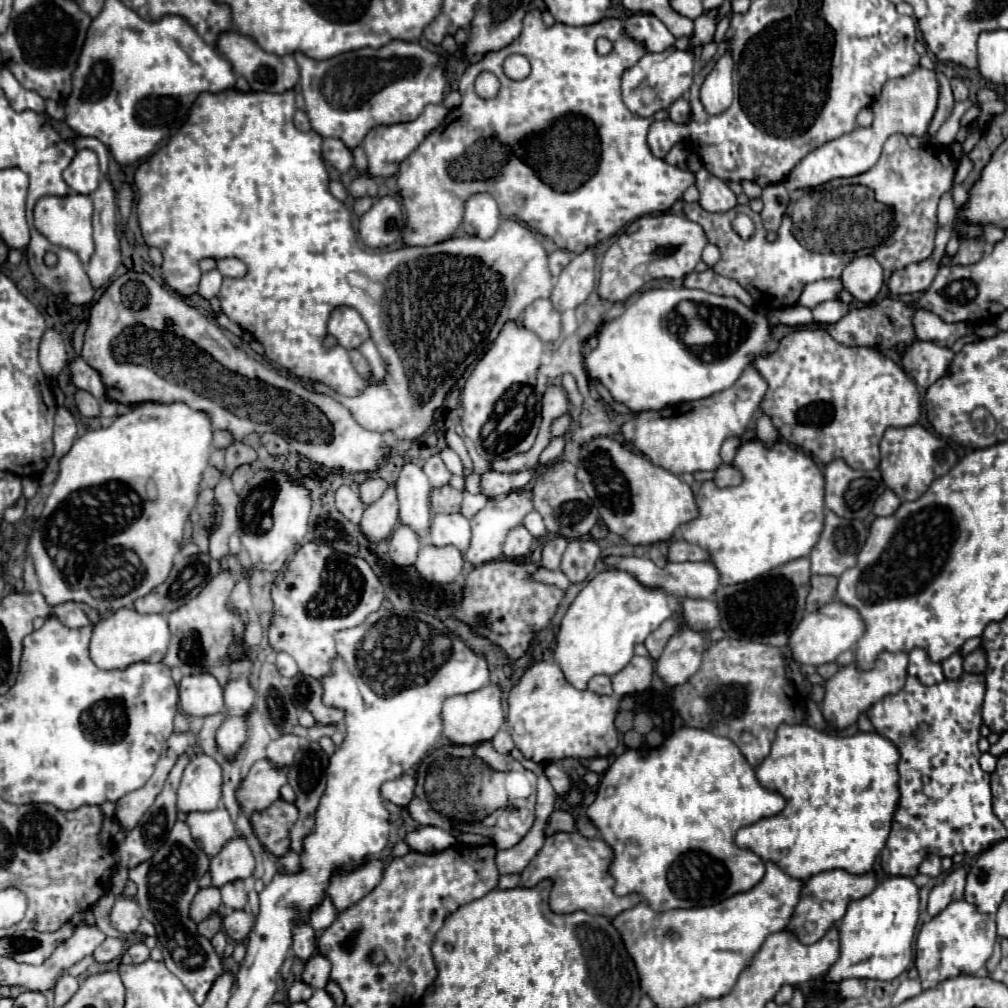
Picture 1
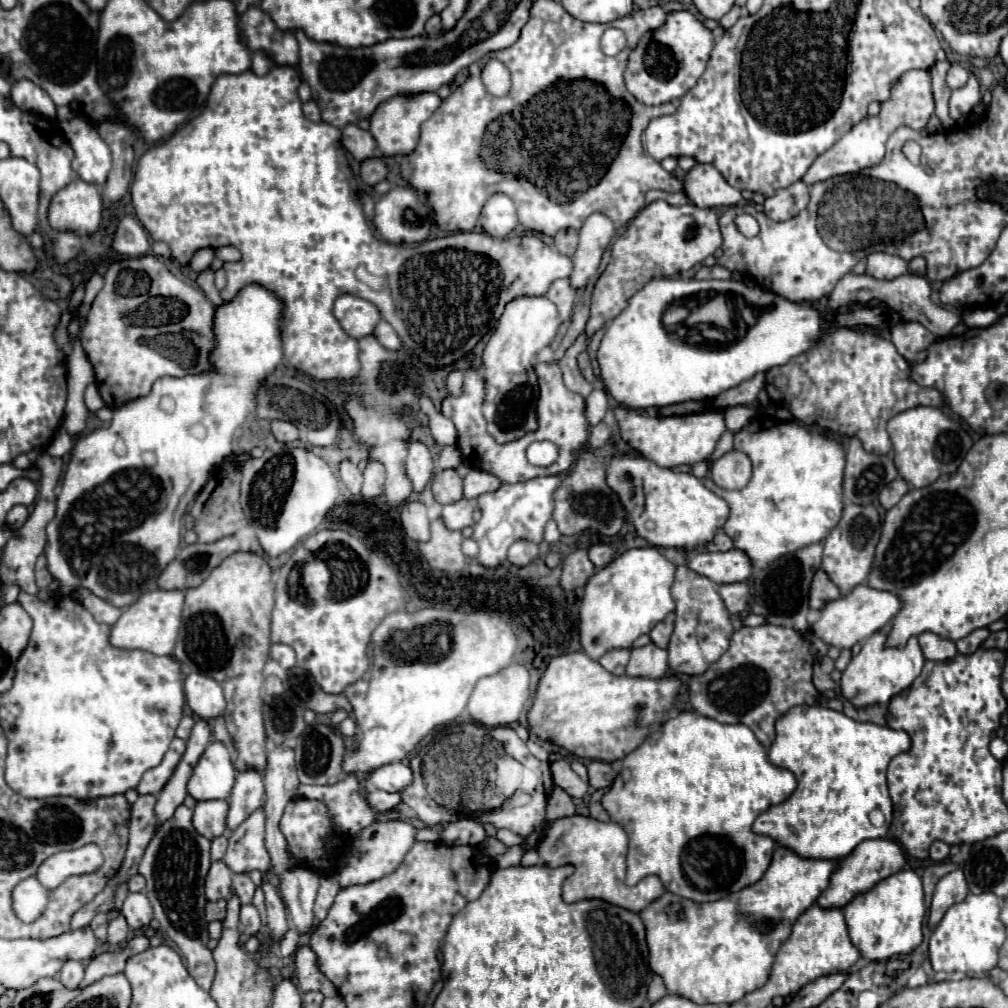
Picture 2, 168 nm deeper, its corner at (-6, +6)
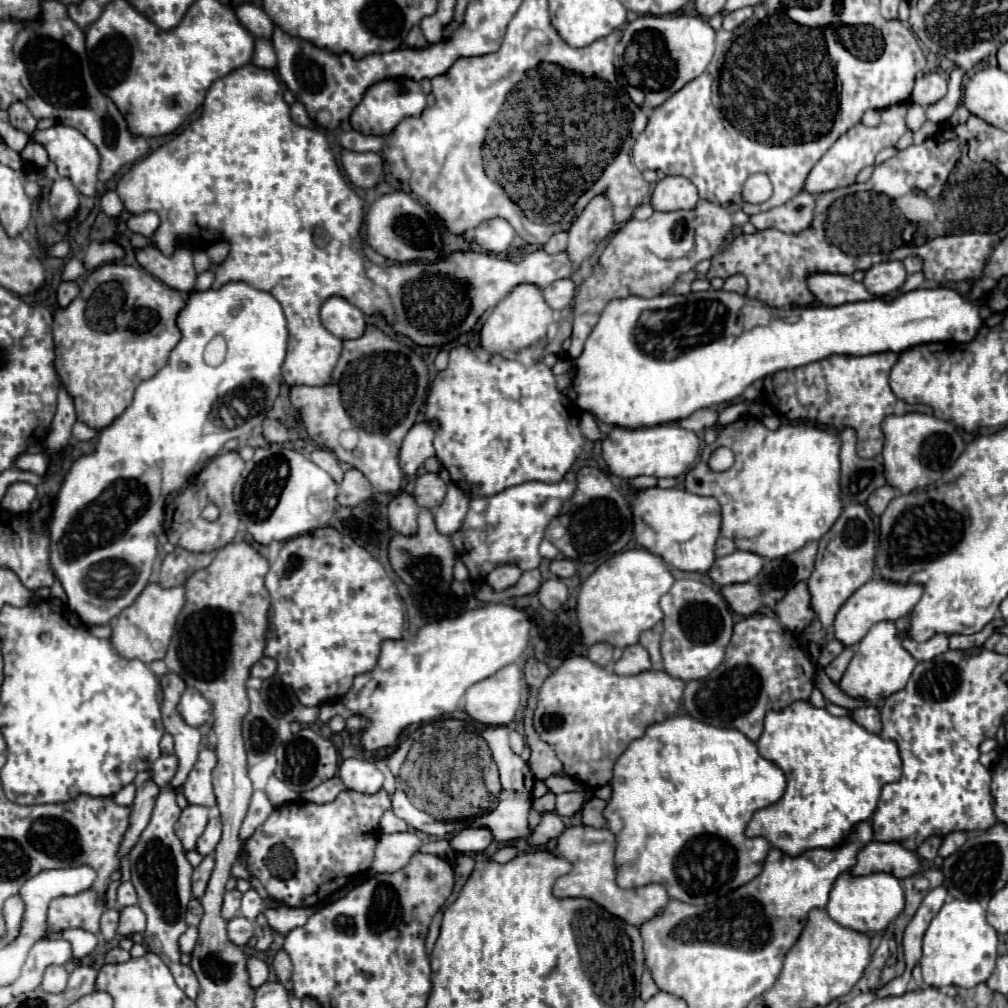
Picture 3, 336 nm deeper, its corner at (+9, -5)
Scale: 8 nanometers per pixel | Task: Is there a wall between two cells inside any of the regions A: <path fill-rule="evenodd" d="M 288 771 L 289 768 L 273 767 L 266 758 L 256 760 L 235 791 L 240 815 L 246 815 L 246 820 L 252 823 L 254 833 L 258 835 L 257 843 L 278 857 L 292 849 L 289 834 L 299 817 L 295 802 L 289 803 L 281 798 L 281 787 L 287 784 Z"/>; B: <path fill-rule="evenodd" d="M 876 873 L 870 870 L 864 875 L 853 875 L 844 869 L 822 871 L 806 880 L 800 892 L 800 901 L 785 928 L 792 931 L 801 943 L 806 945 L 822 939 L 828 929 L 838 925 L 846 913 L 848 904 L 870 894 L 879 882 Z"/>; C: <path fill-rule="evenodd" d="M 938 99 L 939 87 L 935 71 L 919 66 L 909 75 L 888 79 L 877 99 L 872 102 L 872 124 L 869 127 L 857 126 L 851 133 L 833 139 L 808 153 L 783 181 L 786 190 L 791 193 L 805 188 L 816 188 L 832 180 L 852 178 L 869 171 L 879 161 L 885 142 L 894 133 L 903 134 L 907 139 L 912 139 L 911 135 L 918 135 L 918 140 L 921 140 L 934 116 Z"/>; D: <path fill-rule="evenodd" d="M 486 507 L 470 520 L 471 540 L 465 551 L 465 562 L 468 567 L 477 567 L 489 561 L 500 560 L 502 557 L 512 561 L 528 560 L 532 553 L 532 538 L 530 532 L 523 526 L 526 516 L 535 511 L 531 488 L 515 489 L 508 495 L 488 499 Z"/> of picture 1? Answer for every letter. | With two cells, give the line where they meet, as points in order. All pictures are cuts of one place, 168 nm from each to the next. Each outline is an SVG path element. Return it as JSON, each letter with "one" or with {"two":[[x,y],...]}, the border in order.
{"A":{"two":[[281,798],[256,812],[249,820]]},"B":"one","C":"one","D":{"two":[[522,526],[515,526],[508,532],[502,543],[502,556]]}}

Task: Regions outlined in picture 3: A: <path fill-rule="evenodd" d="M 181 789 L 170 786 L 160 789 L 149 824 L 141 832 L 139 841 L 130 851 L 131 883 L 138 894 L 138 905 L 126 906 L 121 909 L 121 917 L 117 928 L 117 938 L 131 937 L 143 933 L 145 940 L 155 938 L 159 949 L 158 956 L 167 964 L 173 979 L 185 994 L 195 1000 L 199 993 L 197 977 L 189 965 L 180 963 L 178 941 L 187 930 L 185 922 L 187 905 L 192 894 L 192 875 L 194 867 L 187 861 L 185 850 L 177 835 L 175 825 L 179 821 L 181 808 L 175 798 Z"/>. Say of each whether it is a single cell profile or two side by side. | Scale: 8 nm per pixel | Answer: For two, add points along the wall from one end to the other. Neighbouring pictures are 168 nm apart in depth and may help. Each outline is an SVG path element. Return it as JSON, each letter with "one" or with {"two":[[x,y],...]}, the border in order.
{"A":{"two":[[138,904],[145,917],[143,933]]}}

